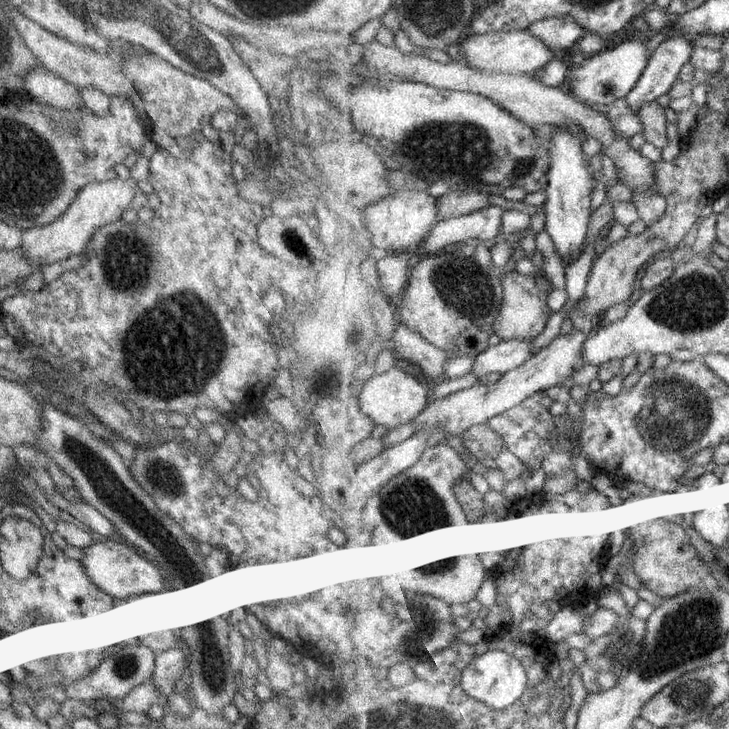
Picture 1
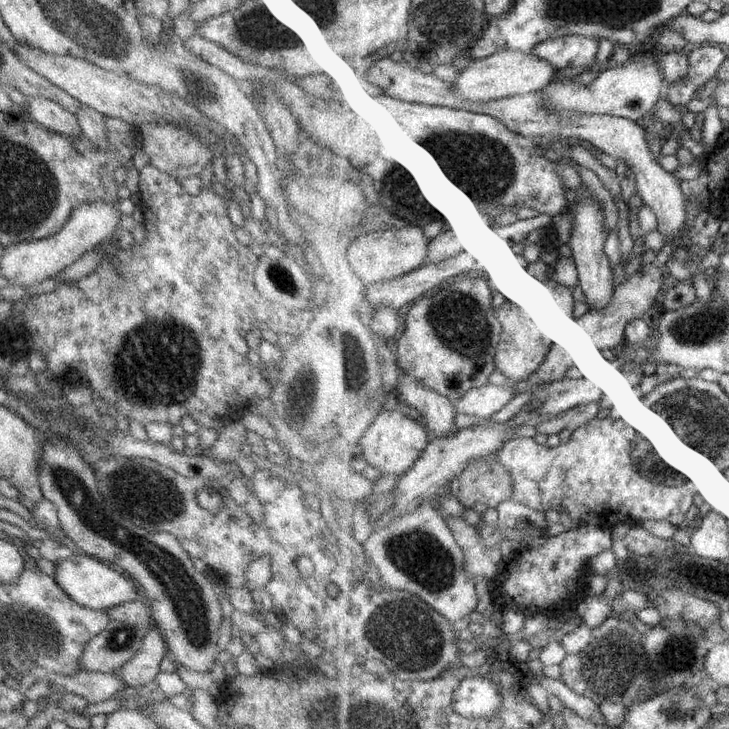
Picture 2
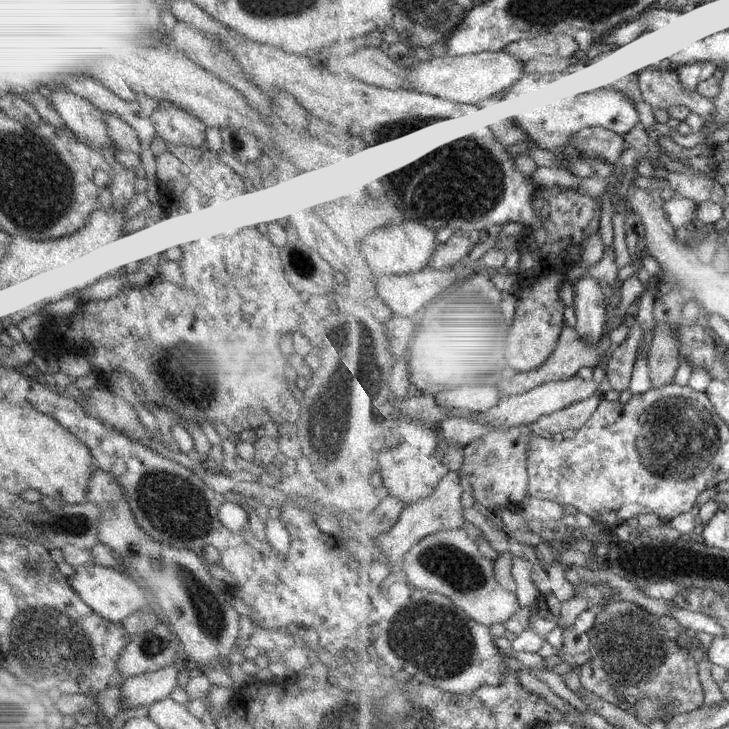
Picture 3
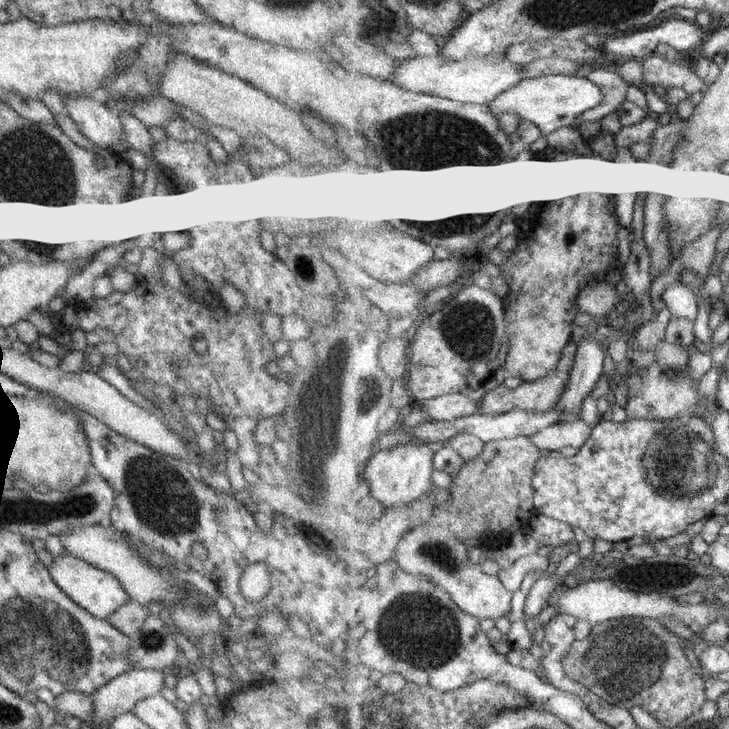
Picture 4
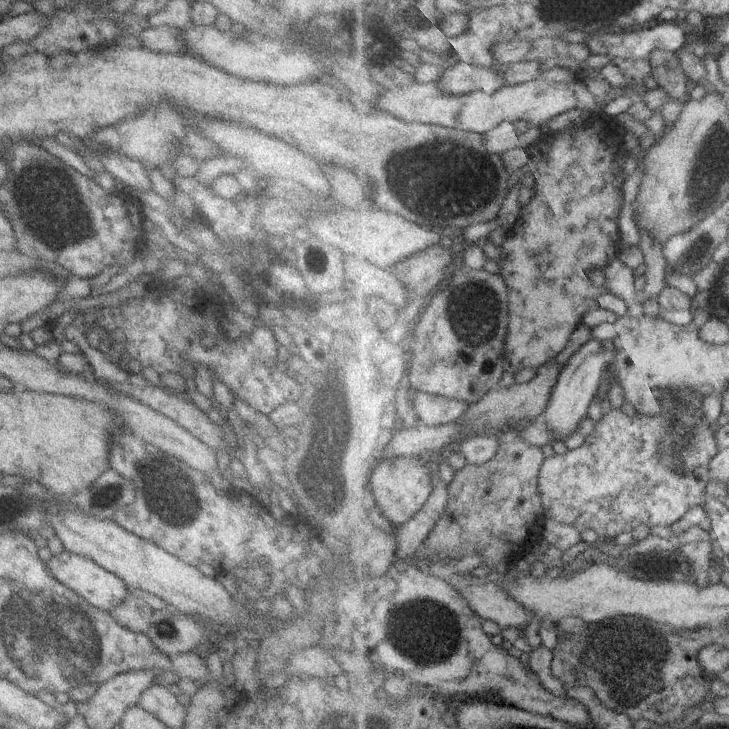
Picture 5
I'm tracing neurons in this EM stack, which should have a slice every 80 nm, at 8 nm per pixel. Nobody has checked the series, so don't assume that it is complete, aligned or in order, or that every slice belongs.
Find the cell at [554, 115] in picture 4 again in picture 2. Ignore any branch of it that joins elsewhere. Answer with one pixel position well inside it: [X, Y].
[633, 91]

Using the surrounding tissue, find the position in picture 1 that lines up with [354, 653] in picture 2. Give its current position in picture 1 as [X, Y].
[375, 669]

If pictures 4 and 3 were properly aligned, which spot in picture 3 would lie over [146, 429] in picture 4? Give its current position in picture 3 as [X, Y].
[161, 441]

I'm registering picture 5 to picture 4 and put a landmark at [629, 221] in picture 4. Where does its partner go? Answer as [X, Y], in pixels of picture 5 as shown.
[622, 195]

